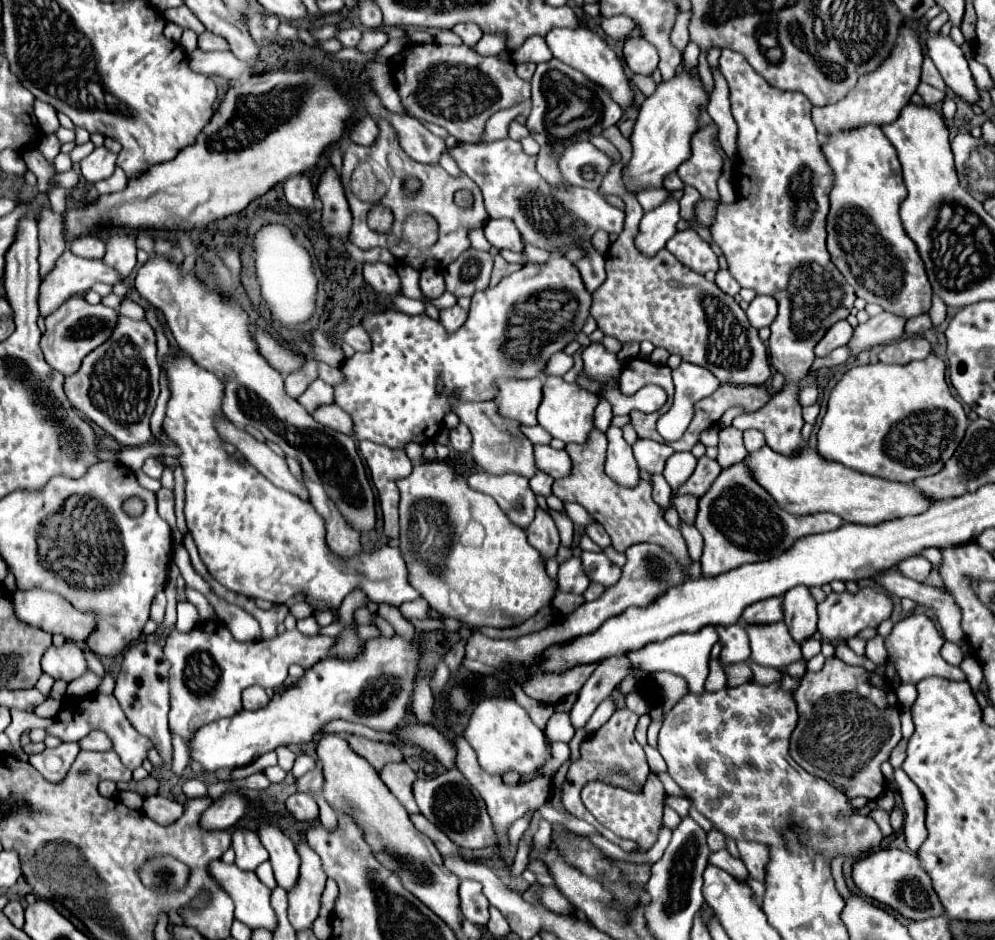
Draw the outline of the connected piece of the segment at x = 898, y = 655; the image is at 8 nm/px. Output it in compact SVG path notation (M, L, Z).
M911 614L909 618L897 622L893 626L891 636L885 642L889 656L895 658L903 684L917 684L919 680L923 680L927 676L937 676L937 678L945 678L945 680L967 680L959 666L951 666L941 658L941 654L939 654L941 644L943 644L943 636L935 628L934 622L931 622L925 614Z

